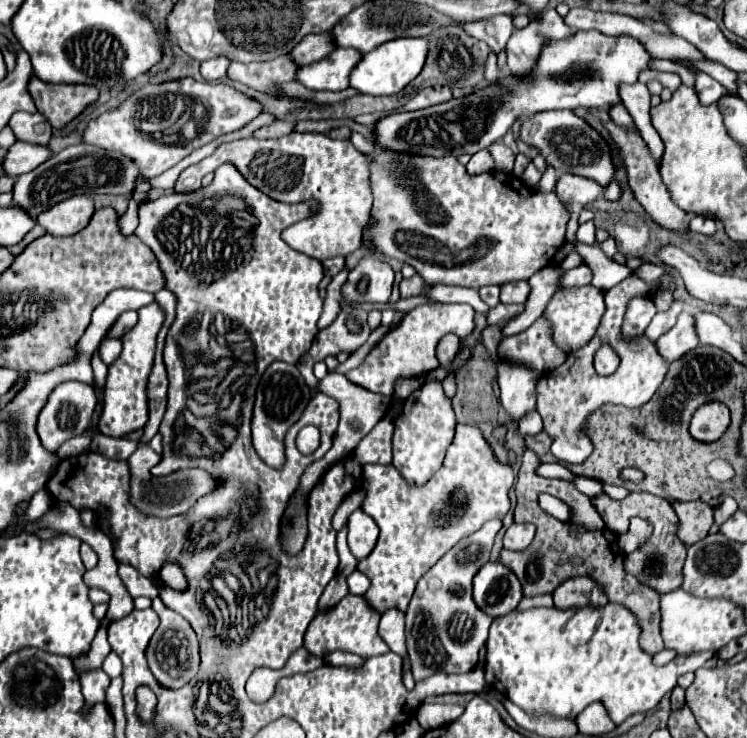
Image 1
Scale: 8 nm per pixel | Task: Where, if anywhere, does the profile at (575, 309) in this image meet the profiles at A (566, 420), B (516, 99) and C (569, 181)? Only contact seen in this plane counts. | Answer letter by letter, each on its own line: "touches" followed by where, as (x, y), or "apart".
A: touches (596, 328)
B: apart
C: apart

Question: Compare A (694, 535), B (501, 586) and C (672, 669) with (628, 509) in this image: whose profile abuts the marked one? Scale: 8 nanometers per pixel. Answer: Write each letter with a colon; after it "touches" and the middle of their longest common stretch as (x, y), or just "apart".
A: touches (677, 525)
B: apart
C: apart

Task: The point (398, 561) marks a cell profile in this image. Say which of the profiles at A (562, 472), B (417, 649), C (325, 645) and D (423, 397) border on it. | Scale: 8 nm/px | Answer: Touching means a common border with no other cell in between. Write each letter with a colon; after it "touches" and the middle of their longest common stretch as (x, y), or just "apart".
A: apart
B: touches (443, 555)
C: touches (371, 604)
D: touches (431, 475)

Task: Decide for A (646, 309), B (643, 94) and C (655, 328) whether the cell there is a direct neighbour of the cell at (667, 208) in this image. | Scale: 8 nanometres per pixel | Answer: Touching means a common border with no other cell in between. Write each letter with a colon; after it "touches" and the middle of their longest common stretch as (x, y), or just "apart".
A: apart
B: touches (647, 146)
C: apart

